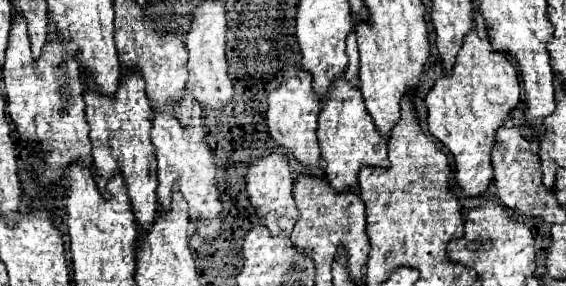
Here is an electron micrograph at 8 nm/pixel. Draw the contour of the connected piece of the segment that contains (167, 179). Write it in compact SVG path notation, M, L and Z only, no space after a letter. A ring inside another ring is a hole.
M166 104L162 110L154 110L150 138L156 148L156 160L158 160L158 192L156 192L158 204L164 210L168 210L172 184L178 182L180 192L190 206L192 220L202 222L208 218L218 218L222 212L222 204L220 204L220 196L216 188L216 166L212 160L210 146L204 142L202 126L200 124L182 126L174 114L174 106Z

